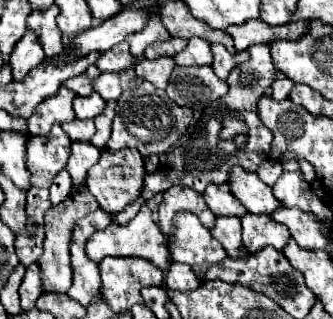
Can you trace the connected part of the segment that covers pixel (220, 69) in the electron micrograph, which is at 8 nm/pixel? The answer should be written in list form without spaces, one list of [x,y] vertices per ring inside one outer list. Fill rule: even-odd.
[[[212,44],[212,54],[214,54],[212,70],[220,78],[228,78],[228,74],[232,72],[232,68],[236,68],[240,62],[244,62],[248,58],[246,52],[242,52],[242,54],[230,54],[222,44]]]

